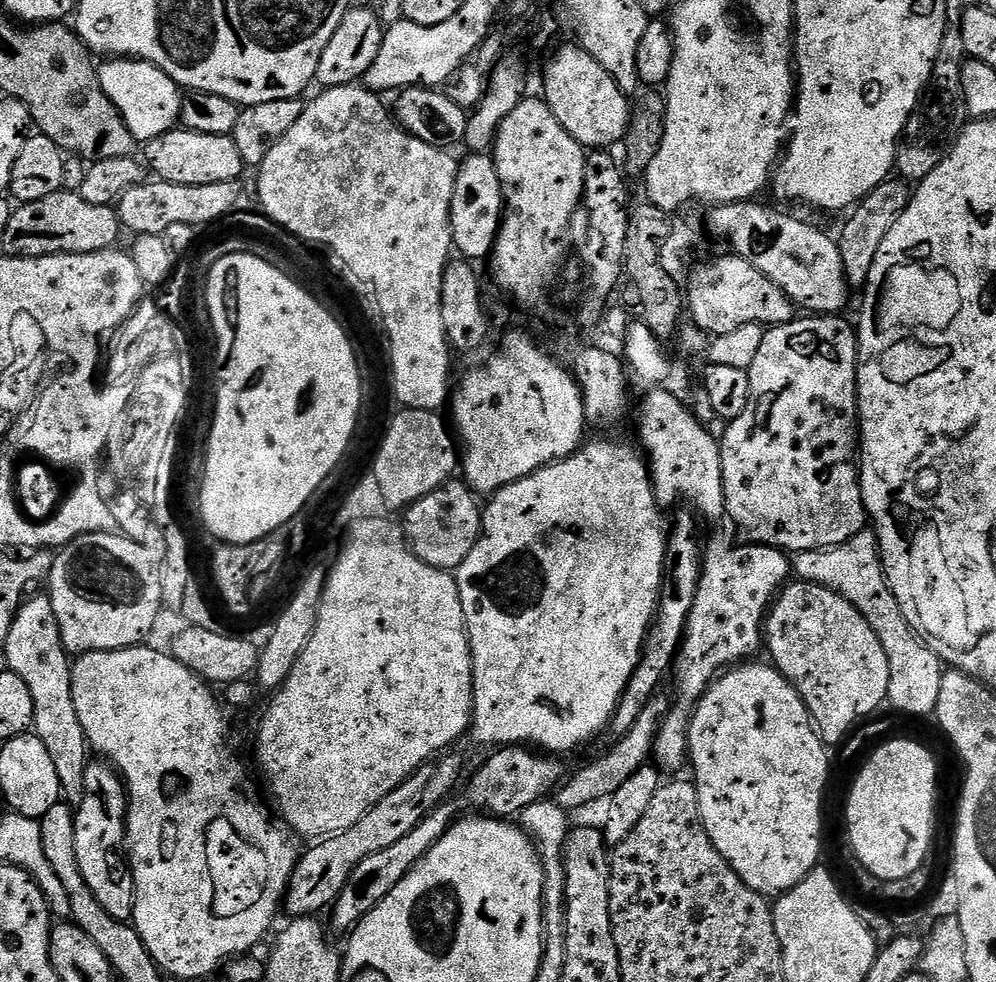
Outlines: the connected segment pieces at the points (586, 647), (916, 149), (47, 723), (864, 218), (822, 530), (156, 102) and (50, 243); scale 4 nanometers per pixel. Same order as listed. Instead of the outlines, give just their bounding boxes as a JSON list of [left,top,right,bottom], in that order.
[[454,440,670,754],[896,27,969,182],[2,595,90,806],[838,178,913,290],[720,314,866,554],[99,58,182,141],[2,190,120,256]]

